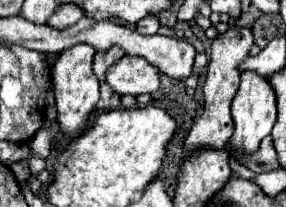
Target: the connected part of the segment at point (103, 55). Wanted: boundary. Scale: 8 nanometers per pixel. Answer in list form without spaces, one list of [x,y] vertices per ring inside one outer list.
[[[111,48],[111,50],[105,50],[105,52],[97,52],[97,54],[95,54],[95,62],[93,62],[93,72],[95,72],[95,76],[103,82],[107,70],[109,70],[115,62],[119,62],[123,56],[125,56],[125,52],[123,52],[121,48]]]

